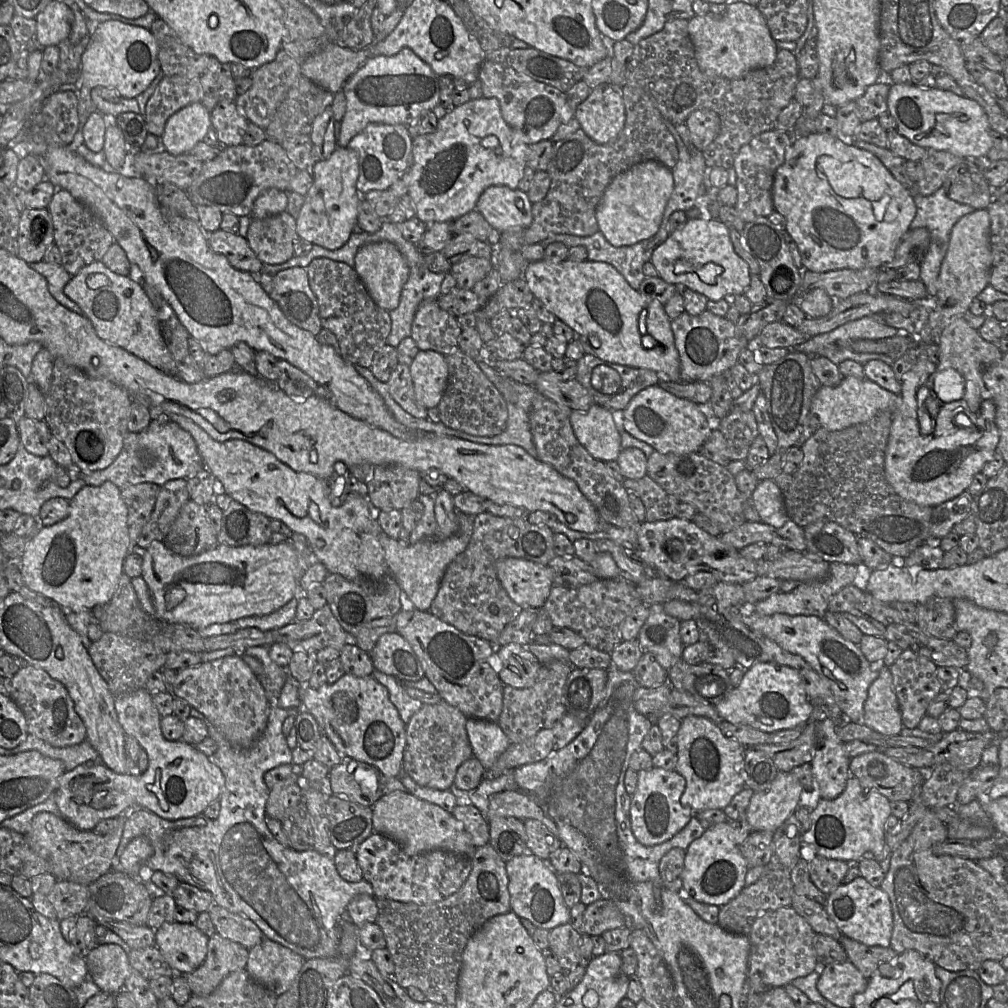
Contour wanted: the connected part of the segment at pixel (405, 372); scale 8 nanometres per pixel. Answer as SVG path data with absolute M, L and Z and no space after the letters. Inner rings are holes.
M399 363L392 372L387 385L392 398L415 418L427 419L427 410L415 397L409 366Z

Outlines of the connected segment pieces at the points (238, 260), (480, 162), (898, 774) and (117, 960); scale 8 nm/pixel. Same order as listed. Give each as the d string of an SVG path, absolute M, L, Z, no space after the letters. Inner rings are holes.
M216 230L207 234L208 245L217 254L223 255L237 270L253 275L260 273L263 263L249 247L246 239L238 233Z
M496 98L471 99L453 108L438 120L433 133L413 139L413 163L401 178L404 179L408 194L415 204L416 217L427 225L433 222L454 222L459 217L475 210L480 195L488 187L503 185L518 189L527 166L529 147L505 122Z
M882 751L850 758L850 776L859 779L864 790L876 790L890 801L910 801L914 787L923 783L924 771L904 765Z
M112 943L98 945L86 955L85 962L88 970L88 978L99 987L100 992L118 994L124 989L131 966L128 955L122 947Z

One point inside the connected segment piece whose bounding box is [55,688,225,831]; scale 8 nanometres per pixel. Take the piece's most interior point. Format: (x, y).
(180, 782)

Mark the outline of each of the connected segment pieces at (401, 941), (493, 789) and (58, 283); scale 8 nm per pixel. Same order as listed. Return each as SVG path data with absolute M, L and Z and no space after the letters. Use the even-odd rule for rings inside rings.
M487 843L475 849L471 857L471 871L463 886L457 892L439 902L419 905L413 902L375 898L378 908L378 916L375 922L383 931L386 949L390 952L394 962L393 979L404 989L417 987L424 993L428 1001L454 1006L458 992L463 952L467 942L487 920L511 911L508 884L506 861Z
M611 664L607 675L604 701L588 719L581 733L568 745L541 761L520 766L498 778L485 776L478 787L467 794L467 800L482 812L487 821L495 817L536 819L558 836L563 846L571 849L582 863L578 875L582 886L580 901L586 906L603 897L607 883L612 882L612 879L650 881L656 886L662 886L659 873L661 858L672 848L687 850L706 830L693 816L683 829L661 844L645 846L634 836L630 822L631 795L625 789L624 778L631 755L642 747L642 741L653 723L634 708L633 694L639 685L632 671L620 671Z
M44 261L29 264L46 279L49 292L61 305L78 315L86 317L82 309L63 292L65 285L70 281L72 275L61 264L56 265Z

